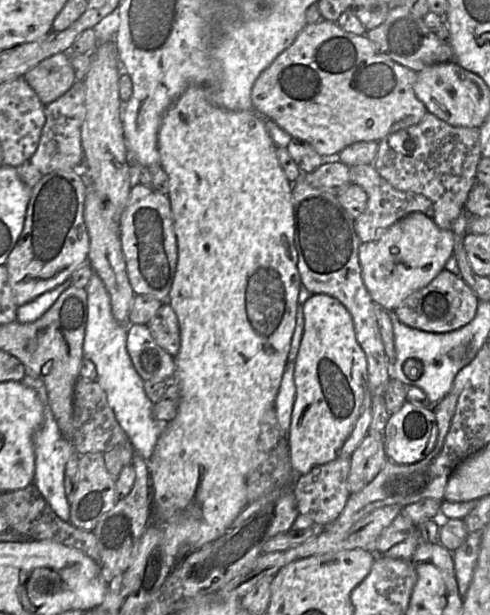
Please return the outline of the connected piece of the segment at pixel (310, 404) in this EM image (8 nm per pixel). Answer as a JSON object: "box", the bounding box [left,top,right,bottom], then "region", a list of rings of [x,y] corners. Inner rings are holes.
{"box":[288,294,371,475],"region":[[[328,294],[311,295],[303,304],[304,331],[296,357],[296,396],[288,432],[290,462],[301,475],[339,457],[351,456],[370,428],[371,392],[365,352],[359,345],[352,316]]]}

